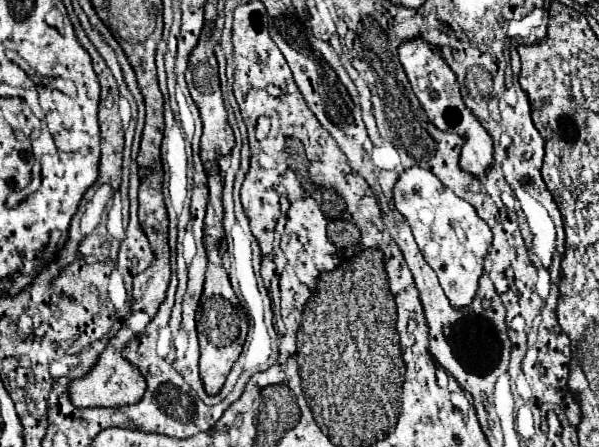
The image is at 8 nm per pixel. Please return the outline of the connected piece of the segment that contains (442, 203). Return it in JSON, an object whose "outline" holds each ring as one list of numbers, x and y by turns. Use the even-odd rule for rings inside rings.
{"outline":[[407,169,395,183,393,193,395,207,407,217,419,249,429,267,437,273,451,305,455,309,467,307,475,297,479,275,483,273,485,255,491,247,491,229,465,199,457,197,427,169]]}

